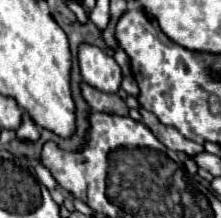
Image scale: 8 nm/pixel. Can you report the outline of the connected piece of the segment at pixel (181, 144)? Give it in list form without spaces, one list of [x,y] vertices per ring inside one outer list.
[[[139,110],[141,116],[143,116],[143,124],[147,124],[147,128],[151,128],[151,132],[155,132],[155,136],[159,136],[159,140],[171,148],[171,150],[177,150],[177,152],[185,152],[187,156],[197,156],[203,152],[203,146],[193,142],[193,140],[187,140],[183,134],[179,134],[175,128],[171,126],[165,126],[159,122],[159,118],[147,110]]]

